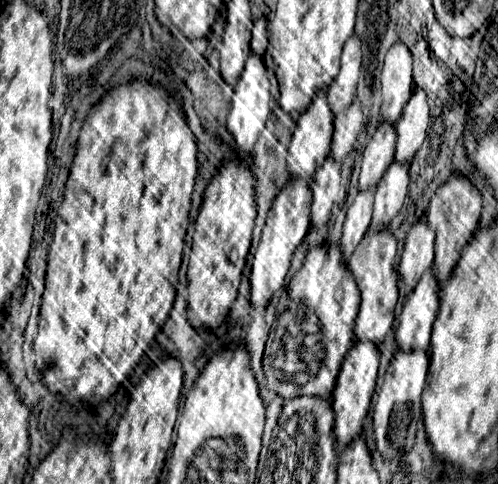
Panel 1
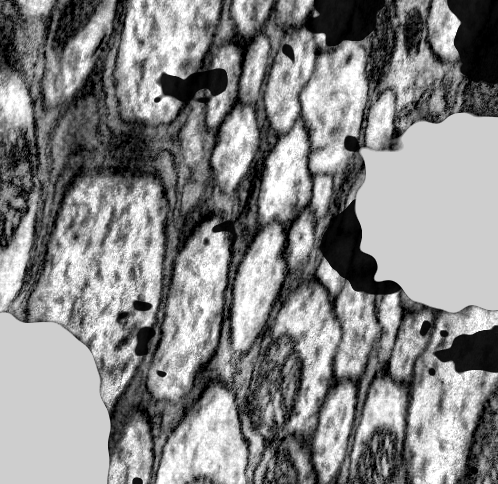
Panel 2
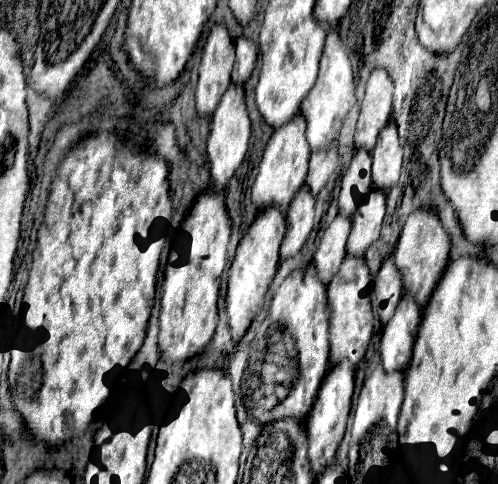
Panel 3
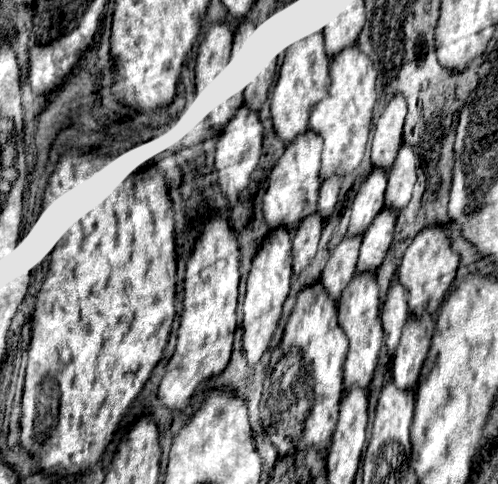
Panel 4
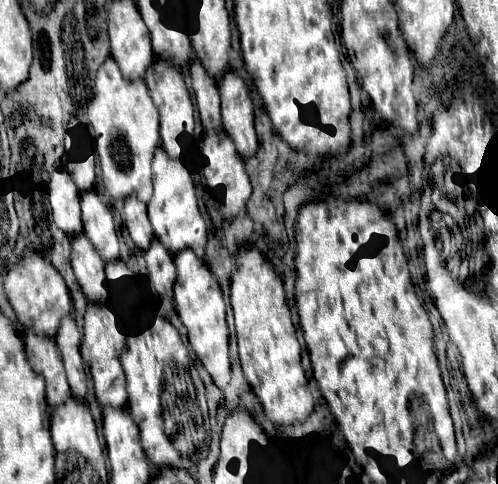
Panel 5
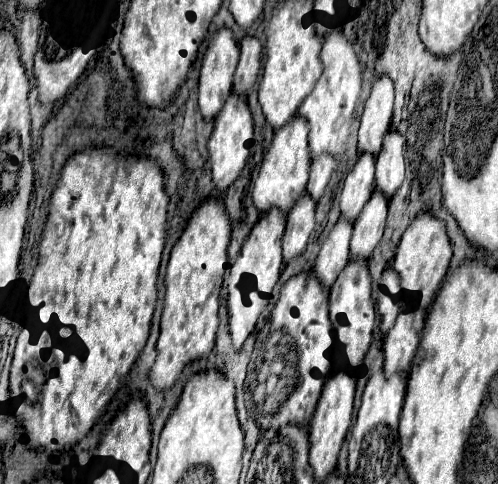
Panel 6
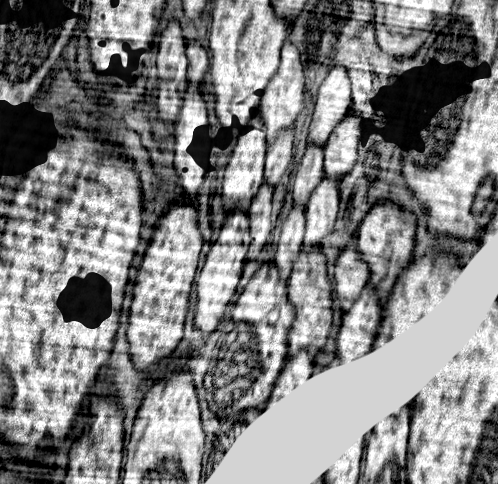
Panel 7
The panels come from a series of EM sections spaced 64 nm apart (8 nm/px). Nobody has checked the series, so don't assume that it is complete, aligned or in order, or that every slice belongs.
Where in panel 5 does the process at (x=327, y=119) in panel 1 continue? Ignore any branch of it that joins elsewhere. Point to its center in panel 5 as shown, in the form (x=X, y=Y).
(x=173, y=212)

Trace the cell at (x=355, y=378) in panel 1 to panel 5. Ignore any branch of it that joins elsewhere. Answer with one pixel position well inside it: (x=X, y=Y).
(x=130, y=469)

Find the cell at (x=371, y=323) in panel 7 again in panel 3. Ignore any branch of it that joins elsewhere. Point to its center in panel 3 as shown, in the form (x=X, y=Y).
(x=397, y=340)

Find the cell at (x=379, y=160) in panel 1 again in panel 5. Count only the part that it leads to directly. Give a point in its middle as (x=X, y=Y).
(x=97, y=221)

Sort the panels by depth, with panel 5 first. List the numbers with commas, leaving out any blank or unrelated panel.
5, 2, 4, 6, 3, 7, 1

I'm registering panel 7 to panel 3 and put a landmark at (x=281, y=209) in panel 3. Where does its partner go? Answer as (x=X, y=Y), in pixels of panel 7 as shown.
(x=246, y=215)

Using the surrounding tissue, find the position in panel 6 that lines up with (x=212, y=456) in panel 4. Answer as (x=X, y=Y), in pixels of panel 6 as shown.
(x=203, y=445)

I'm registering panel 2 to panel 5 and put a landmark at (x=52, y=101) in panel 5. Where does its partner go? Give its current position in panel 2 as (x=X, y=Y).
(x=409, y=79)

